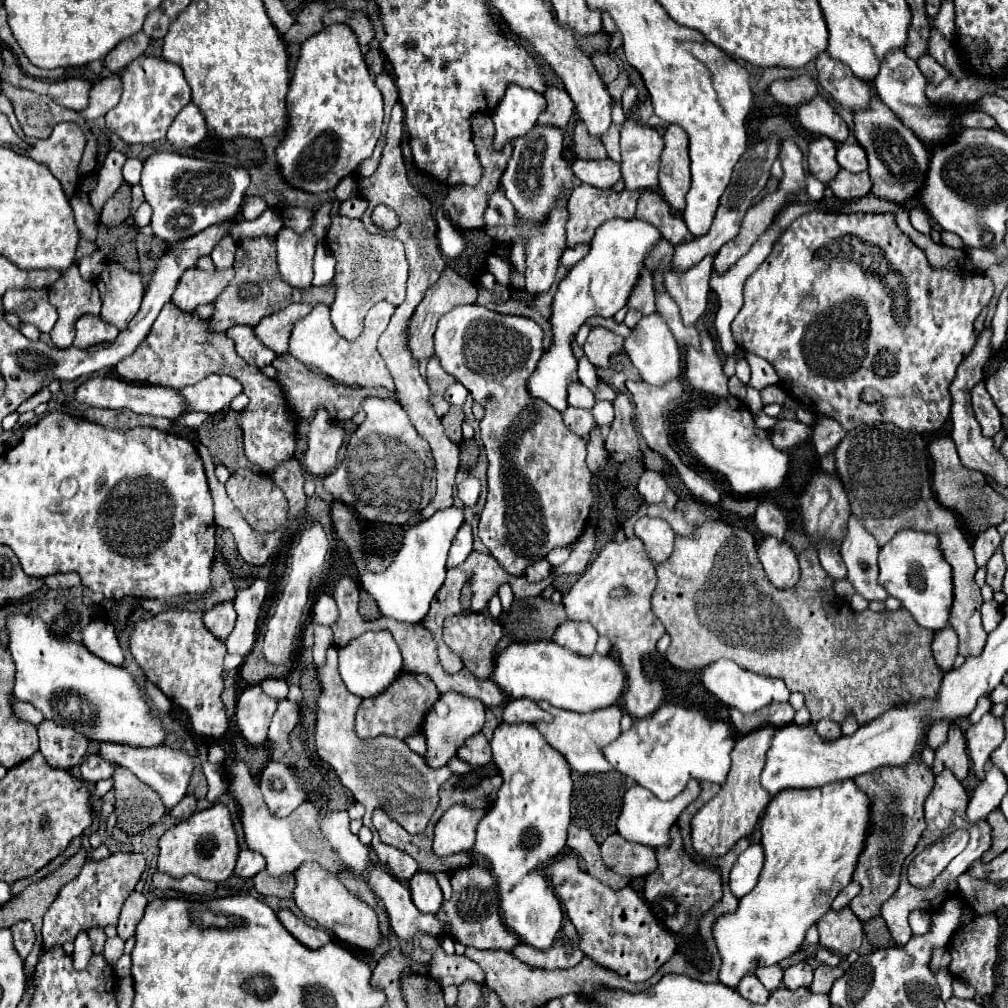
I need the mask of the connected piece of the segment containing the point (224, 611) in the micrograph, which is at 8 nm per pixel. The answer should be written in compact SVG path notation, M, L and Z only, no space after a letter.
M218 601L212 609L204 613L204 625L218 637L226 639L236 623L236 611L232 601Z

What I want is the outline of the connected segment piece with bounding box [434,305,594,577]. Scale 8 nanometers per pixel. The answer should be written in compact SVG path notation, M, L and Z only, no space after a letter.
M460 305L460 307L454 307L452 311L448 311L440 323L438 323L438 329L436 329L436 335L434 335L434 345L436 345L436 357L440 359L440 365L444 367L444 371L448 375L452 375L456 381L460 381L468 391L470 395L474 397L474 401L478 401L484 409L486 409L486 415L484 419L480 421L480 431L482 431L482 443L486 447L486 455L488 455L488 497L486 497L486 505L484 505L484 511L480 513L480 527L478 527L478 535L480 535L480 541L484 541L484 545L488 547L488 551L492 553L492 557L512 575L524 575L524 567L528 567L528 563L536 561L536 559L544 559L548 555L548 551L556 549L556 547L566 547L566 545L572 545L578 541L578 537L582 535L584 527L586 527L586 521L588 521L588 515L590 515L590 509L592 509L592 503L594 503L594 491L592 491L592 475L586 467L586 443L582 437L574 435L564 423L562 423L562 415L548 407L544 401L536 401L528 395L528 389L526 389L526 381L528 381L528 375L534 371L536 363L540 361L540 355L544 353L544 345L542 345L542 339L544 339L544 333L542 333L542 327L536 325L532 319L526 319L526 317L516 317L516 315L500 315L496 311L490 311L482 305Z

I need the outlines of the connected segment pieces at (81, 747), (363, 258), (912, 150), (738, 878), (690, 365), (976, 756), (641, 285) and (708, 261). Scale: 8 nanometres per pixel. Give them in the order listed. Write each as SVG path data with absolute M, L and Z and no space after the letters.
M54 721L38 725L40 753L54 769L70 769L82 763L90 741L72 727L60 727Z
M340 215L332 217L326 243L336 259L336 299L330 307L332 323L338 335L352 341L362 333L364 317L378 301L400 305L406 299L408 263L404 257L404 245L396 237L370 235L358 219L346 219Z
M876 91L872 95L872 103L854 113L854 133L868 155L868 173L874 183L870 193L898 205L914 199L916 191L924 183L924 171L928 169L928 149L898 119L898 115L878 99Z
M754 843L738 857L730 873L730 889L738 899L756 887L762 867L764 867L764 849L760 843Z
M702 321L696 323L696 329L700 333L700 347L686 349L686 379L696 391L724 399L728 395L728 377L724 375L722 363L716 355L714 339Z
M986 713L976 725L966 731L966 751L972 759L972 769L978 779L984 779L984 763L990 753L1004 741L1004 721Z
M648 269L640 271L638 283L634 285L630 299L628 299L628 307L630 309L638 309L644 315L650 315L652 311L656 311L656 303L654 303L654 289L652 289L652 273Z
M704 257L698 265L690 267L684 273L676 273L674 269L670 269L670 271L664 273L664 285L666 285L668 293L672 295L672 299L678 303L680 317L682 317L682 321L686 325L694 325L700 319L700 315L704 313L706 305L708 305L708 291L710 291L708 281L710 281L712 269L714 269L714 257Z

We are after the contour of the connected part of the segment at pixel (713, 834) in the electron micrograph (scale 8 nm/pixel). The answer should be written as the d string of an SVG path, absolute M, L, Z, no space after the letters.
M764 727L758 731L752 731L750 735L744 735L734 751L732 751L732 767L728 773L728 779L724 781L720 793L710 799L692 819L692 845L704 859L714 859L724 855L738 839L750 835L754 831L754 825L760 817L760 813L770 803L768 791L760 785L760 773L766 763L766 751L768 743L772 741L774 727Z

